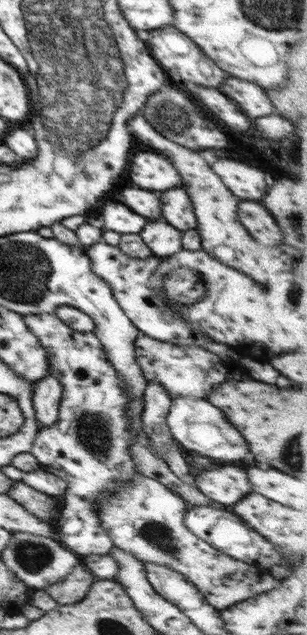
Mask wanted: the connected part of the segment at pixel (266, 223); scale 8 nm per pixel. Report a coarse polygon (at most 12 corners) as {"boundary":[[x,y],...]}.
{"boundary":[[238,203],[239,222],[260,244],[282,242],[280,227],[264,206]]}

